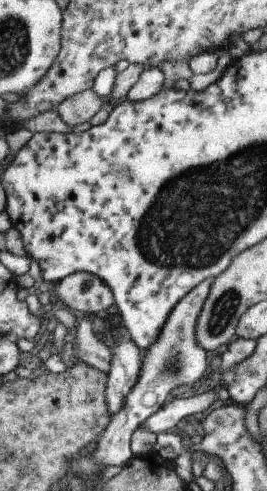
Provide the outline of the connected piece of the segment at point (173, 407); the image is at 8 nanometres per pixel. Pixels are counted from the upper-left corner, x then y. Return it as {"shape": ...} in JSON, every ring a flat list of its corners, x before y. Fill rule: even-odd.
{"shape":[[215,389,211,392,202,390,197,396,176,399,146,420,146,430,158,436,166,432,174,433,186,416,206,412,216,400,218,400,218,392]]}

